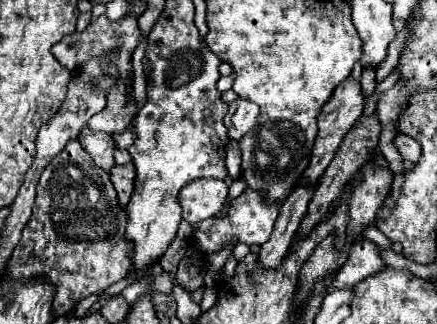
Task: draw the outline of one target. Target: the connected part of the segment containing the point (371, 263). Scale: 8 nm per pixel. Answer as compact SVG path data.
M360 239L350 249L350 257L346 265L340 267L332 287L334 289L352 289L356 283L364 281L378 271L384 271L386 263L380 257L380 247L368 239Z

